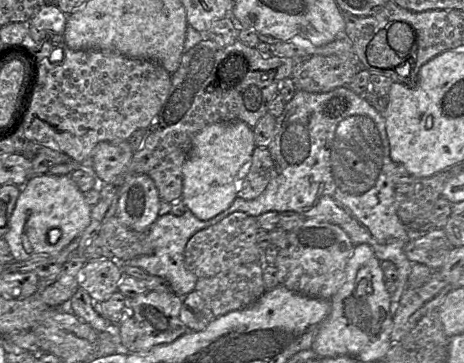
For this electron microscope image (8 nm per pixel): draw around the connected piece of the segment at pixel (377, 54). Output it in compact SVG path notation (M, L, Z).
M380 30L367 46L366 56L368 62L380 69L395 68L405 62L414 65L417 52L416 37L415 41L407 54L398 54L388 43L387 30Z

